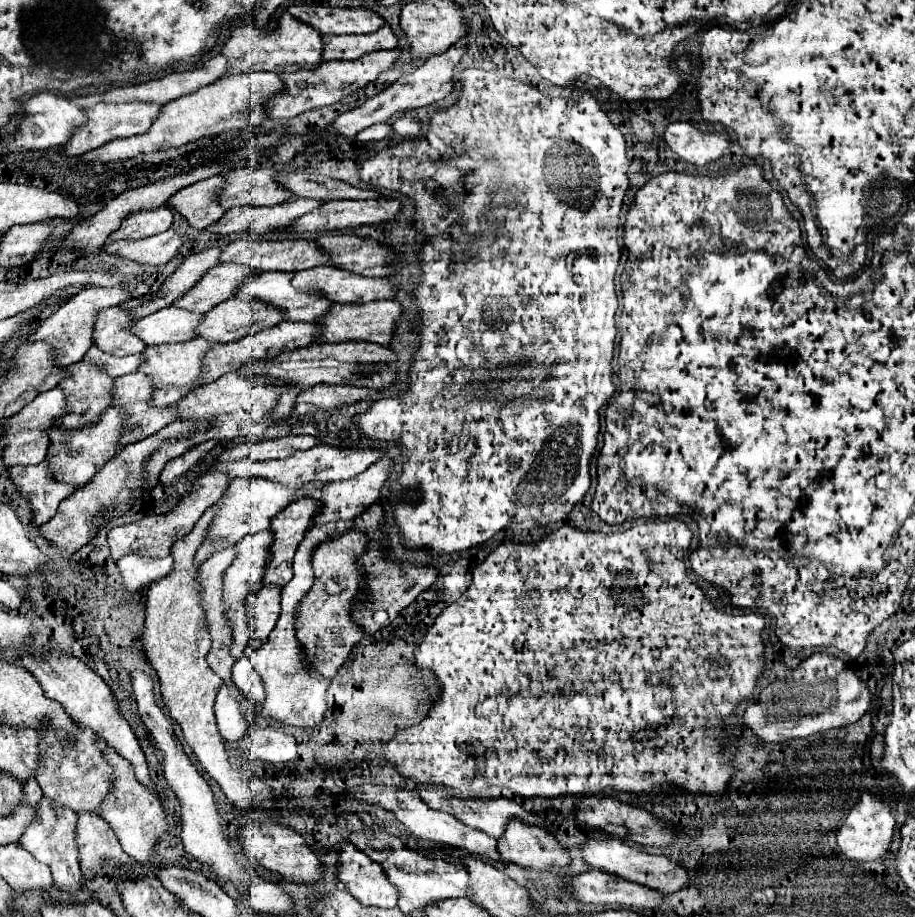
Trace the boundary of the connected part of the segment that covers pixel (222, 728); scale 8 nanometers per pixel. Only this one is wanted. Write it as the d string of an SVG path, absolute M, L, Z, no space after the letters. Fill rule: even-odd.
M220 687L216 703L214 703L214 713L216 713L216 723L220 735L246 735L248 723L236 707L236 701L232 701L232 695L228 695L228 689Z

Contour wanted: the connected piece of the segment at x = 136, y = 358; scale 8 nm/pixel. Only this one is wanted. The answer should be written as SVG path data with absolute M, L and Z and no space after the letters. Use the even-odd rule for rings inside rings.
M92 345L90 351L86 351L84 361L96 363L98 367L102 367L112 377L120 377L120 375L126 375L126 373L134 373L138 369L138 363L142 363L142 355L112 357L112 355L100 351L96 345Z

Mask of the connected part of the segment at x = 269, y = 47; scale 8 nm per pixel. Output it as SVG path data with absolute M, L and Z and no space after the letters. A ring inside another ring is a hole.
M282 13L278 19L278 27L270 33L270 35L252 35L252 27L244 25L244 27L236 27L232 29L228 41L222 45L222 55L228 59L228 73L224 73L224 77L230 75L242 75L242 73L258 73L258 71L272 71L272 73L280 73L280 71L298 71L300 67L318 67L320 65L320 49L322 49L322 37L316 35L316 31L312 31L312 27L298 23L298 19L292 19L288 13Z

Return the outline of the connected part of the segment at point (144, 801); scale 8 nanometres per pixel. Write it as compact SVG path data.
M98 739L96 747L102 751L104 759L114 767L110 793L100 803L98 813L112 827L112 831L116 833L122 849L132 859L136 859L138 863L148 863L150 857L152 857L154 845L160 841L160 837L164 837L168 833L168 827L170 827L170 823L168 823L168 819L166 819L166 815L162 811L160 799L158 799L158 795L152 789L148 789L146 785L138 783L138 779L134 777L132 765L124 757L120 757L104 739Z

